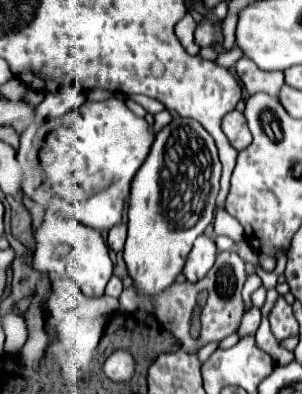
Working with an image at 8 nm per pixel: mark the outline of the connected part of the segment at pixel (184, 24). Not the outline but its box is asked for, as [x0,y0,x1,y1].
[176,16,200,55]

